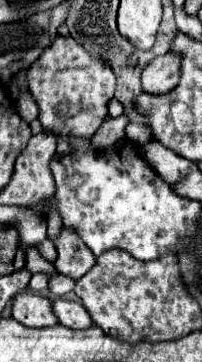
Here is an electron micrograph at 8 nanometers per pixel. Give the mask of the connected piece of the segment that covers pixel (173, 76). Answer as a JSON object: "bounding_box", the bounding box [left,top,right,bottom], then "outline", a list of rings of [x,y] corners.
{"bounding_box":[141,51,181,95],"outline":[[[167,51],[165,55],[155,57],[143,69],[141,83],[145,93],[163,95],[179,85],[179,77],[181,77],[181,55]]]}

